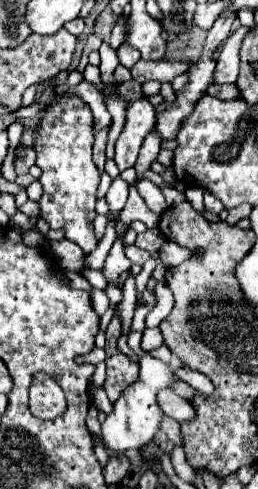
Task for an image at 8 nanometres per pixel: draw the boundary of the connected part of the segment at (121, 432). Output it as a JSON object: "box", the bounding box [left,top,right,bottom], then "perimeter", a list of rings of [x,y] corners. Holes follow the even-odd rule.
{"box":[102,332,180,454],"perimeter":[[[140,332],[128,334],[128,346],[140,358],[140,378],[120,394],[120,398],[112,406],[112,412],[102,422],[102,444],[112,454],[122,454],[126,450],[142,450],[148,442],[152,442],[156,438],[160,424],[162,424],[162,418],[164,418],[164,412],[158,406],[158,392],[170,390],[172,384],[180,382],[180,378],[176,376],[176,372],[170,364],[166,364],[166,362],[162,362],[162,360],[158,360],[142,350]],[[136,430],[144,430],[144,432],[136,432]]]}

